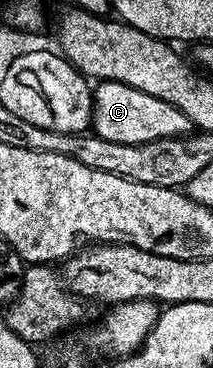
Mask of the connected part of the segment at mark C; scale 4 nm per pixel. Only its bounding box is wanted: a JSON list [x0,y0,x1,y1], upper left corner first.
[92,82,192,144]

